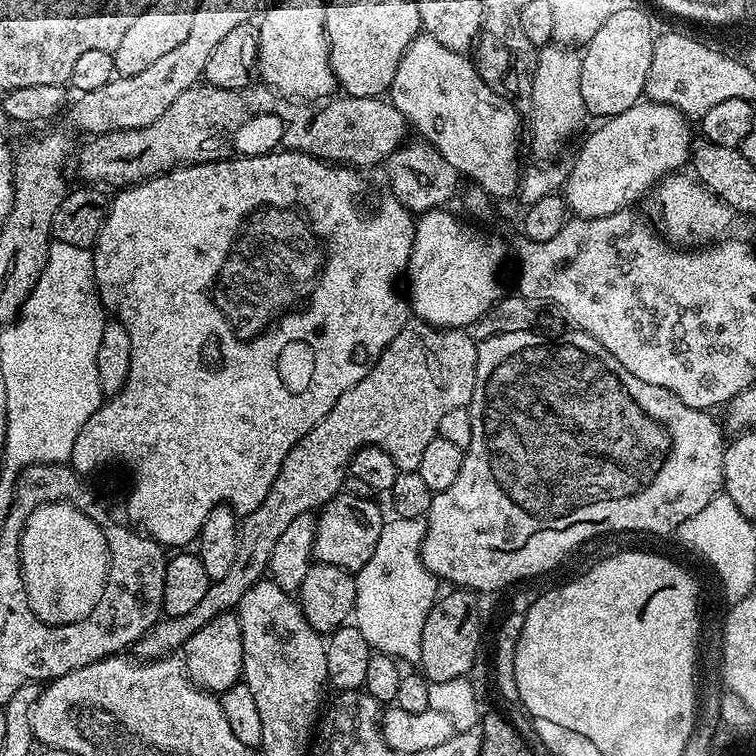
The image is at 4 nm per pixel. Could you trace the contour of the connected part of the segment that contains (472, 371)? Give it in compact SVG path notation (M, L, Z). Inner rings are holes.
M409 322L395 338L382 350L378 362L338 402L334 402L334 410L310 430L296 445L286 454L286 462L282 462L282 470L278 470L278 478L274 478L274 486L270 486L270 494L258 510L251 512L249 516L243 517L238 524L238 555L230 566L230 574L226 578L211 581L206 590L206 598L190 610L190 614L182 614L171 618L162 618L146 633L134 646L137 657L144 660L163 660L179 653L184 643L206 622L218 618L223 612L232 612L239 609L240 603L247 600L249 592L255 589L259 580L265 579L268 572L270 554L274 554L274 545L278 538L282 538L286 526L298 518L298 514L306 514L313 510L319 510L329 504L342 491L343 482L348 476L348 463L354 458L354 454L362 446L376 444L400 468L401 472L415 472L418 462L422 462L422 454L426 446L438 434L438 422L450 410L455 408L467 408L472 402L474 394L474 382L476 381L476 340L468 337L467 331L458 328L435 328L432 324L423 322Z

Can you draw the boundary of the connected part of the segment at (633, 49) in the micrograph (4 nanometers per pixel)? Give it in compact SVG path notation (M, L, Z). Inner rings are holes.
M617 7L610 19L590 38L580 58L582 70L582 102L589 117L607 118L630 110L644 96L646 74L650 74L650 58L654 54L652 20L640 8Z

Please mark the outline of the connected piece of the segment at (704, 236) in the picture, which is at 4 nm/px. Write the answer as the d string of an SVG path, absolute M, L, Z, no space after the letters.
M673 174L655 185L656 208L664 219L664 228L677 245L708 246L719 241L732 228L734 213L727 204L723 204L713 192L703 184L694 182L691 175Z

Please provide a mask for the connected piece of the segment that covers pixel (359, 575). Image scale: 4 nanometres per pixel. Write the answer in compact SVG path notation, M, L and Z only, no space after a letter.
M392 518L378 538L378 546L366 566L355 573L356 607L354 624L373 650L396 657L397 661L419 661L422 626L438 599L438 581L420 561L428 521L425 518Z

